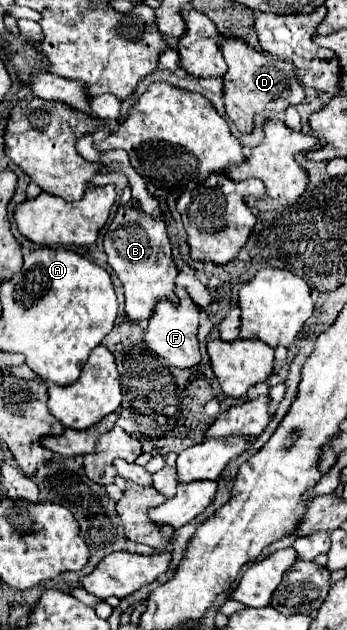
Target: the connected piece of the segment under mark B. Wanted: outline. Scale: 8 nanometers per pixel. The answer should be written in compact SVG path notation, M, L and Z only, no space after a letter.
M136 200L120 206L104 234L104 252L108 254L108 264L114 268L122 282L126 296L126 314L132 322L146 322L152 316L152 308L158 298L174 300L172 290L178 270L172 260L170 240L162 216L152 218L140 208Z

